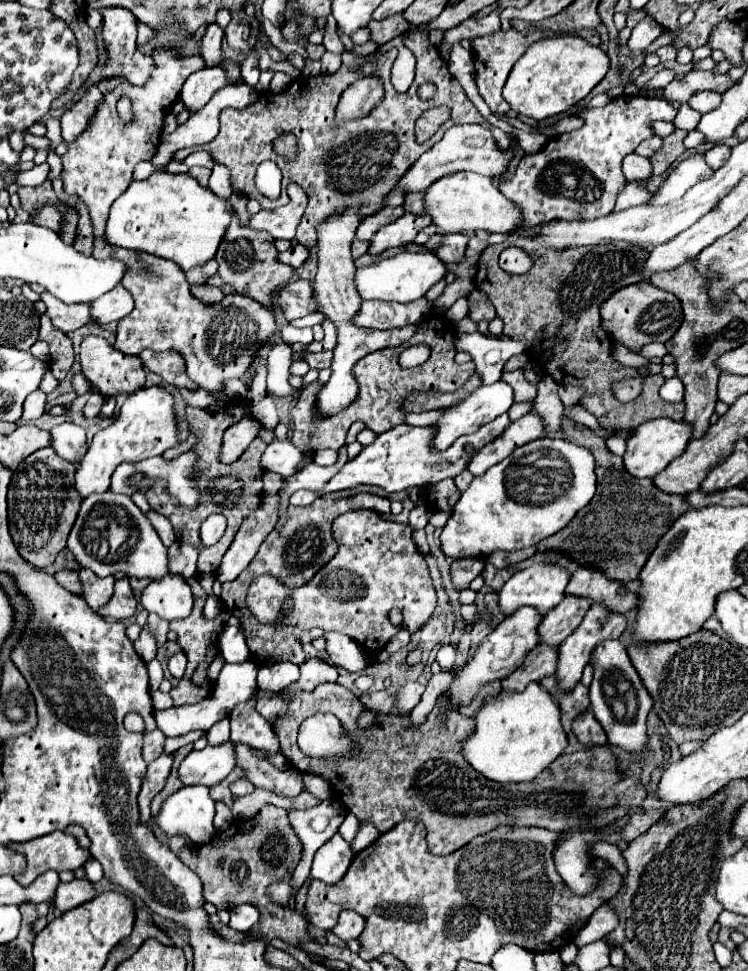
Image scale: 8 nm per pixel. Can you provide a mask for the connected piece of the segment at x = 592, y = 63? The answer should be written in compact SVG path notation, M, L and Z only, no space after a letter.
M559 35L533 43L513 65L503 87L503 99L513 111L535 121L553 117L579 103L607 75L609 57L601 47L575 35Z

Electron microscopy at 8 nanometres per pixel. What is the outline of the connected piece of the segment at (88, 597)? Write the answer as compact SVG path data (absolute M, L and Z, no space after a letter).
M81 569L79 571L79 581L83 583L83 595L81 597L85 599L85 603L89 603L89 607L93 611L103 607L113 595L113 583L115 583L113 577L103 577L101 579L93 571Z

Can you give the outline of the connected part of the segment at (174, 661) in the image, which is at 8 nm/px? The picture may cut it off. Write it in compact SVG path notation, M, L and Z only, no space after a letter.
M175 653L173 657L169 657L169 673L171 673L175 679L181 679L181 677L183 677L185 667L187 667L187 657L185 657L185 653Z

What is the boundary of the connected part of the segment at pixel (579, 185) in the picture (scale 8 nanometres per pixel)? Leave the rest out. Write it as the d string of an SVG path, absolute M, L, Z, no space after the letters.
M615 97L605 107L587 109L581 119L585 125L571 133L555 135L535 153L525 155L515 175L499 185L501 193L521 205L523 223L533 227L553 219L595 219L613 211L617 193L626 178L621 171L625 155L653 135L649 123L673 121L677 109L665 99Z

